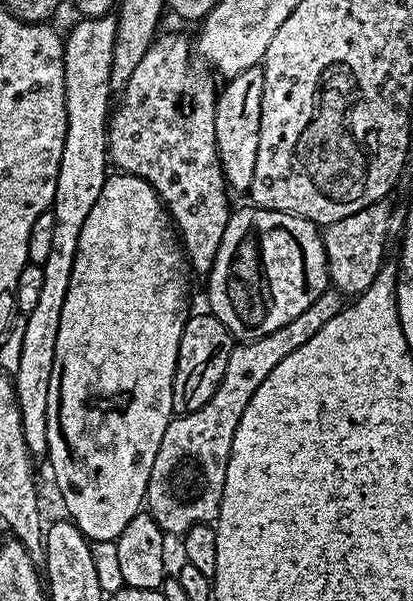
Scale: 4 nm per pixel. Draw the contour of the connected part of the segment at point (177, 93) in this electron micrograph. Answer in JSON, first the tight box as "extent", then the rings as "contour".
{"extent":[107,34,233,273],"contour":[[[160,34],[156,38],[149,53],[141,57],[133,77],[129,77],[129,85],[118,92],[117,102],[107,121],[107,153],[112,168],[124,175],[141,177],[153,185],[175,224],[190,270],[206,273],[213,269],[213,261],[217,257],[217,249],[221,247],[221,237],[225,237],[225,225],[229,225],[233,206],[227,200],[229,188],[219,164],[215,140],[217,83],[215,87],[216,80],[210,74],[202,70],[194,71],[191,59],[193,63],[193,47],[185,36]]]}

